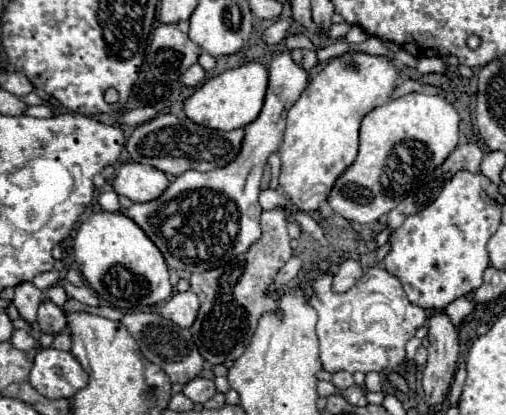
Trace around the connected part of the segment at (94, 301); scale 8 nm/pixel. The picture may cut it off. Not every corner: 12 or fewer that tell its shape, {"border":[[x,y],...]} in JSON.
{"border":[[62,280],[74,300],[86,306],[100,306],[96,294],[88,286],[78,288]]}

